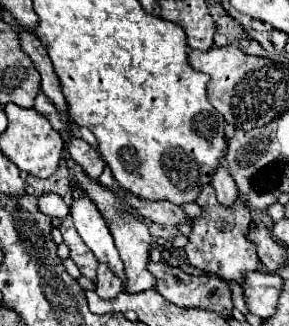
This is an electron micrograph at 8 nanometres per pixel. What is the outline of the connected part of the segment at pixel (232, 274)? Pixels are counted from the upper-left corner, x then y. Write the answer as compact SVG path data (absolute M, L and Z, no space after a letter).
M209 184L203 186L195 204L199 204L203 208L203 212L201 212L201 216L197 216L193 220L193 230L191 230L189 242L185 246L189 264L195 268L201 268L205 272L217 274L223 280L235 280L237 284L241 284L245 272L255 272L261 268L261 262L255 254L255 244L247 242L247 238L245 238L247 226L251 222L251 212L249 212L247 204L241 198L237 198L231 206L219 204L215 198L215 190Z

